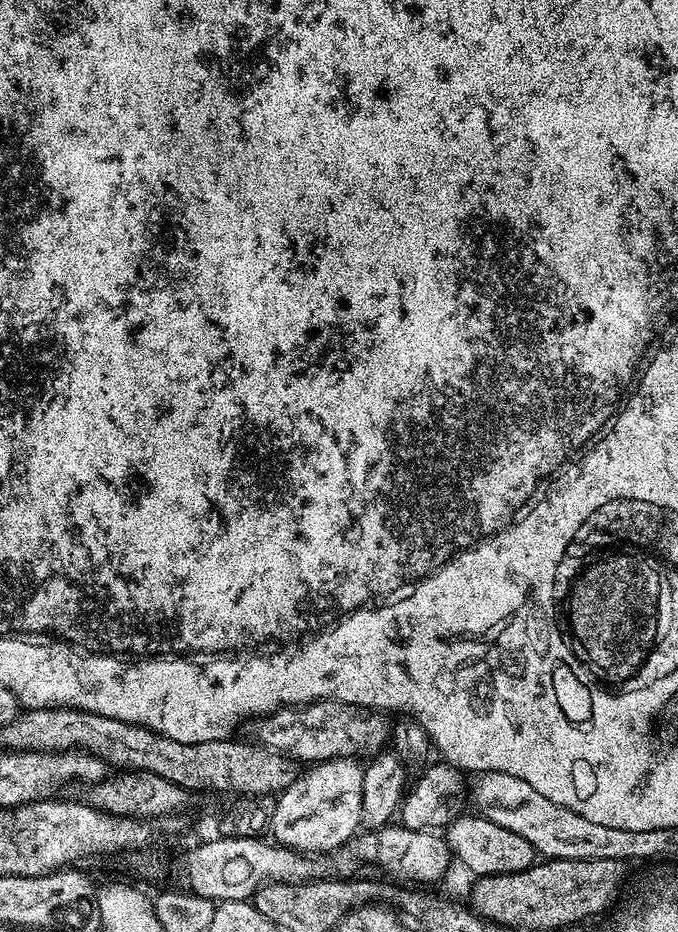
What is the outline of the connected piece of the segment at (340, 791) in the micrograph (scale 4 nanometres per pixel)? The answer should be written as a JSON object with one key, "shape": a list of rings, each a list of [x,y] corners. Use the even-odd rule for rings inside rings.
{"shape":[[[352,758],[321,760],[313,763],[309,772],[301,771],[296,781],[275,797],[276,805],[272,811],[270,836],[275,843],[303,854],[324,854],[332,852],[349,843],[357,835],[362,821],[362,778],[365,765]]]}

